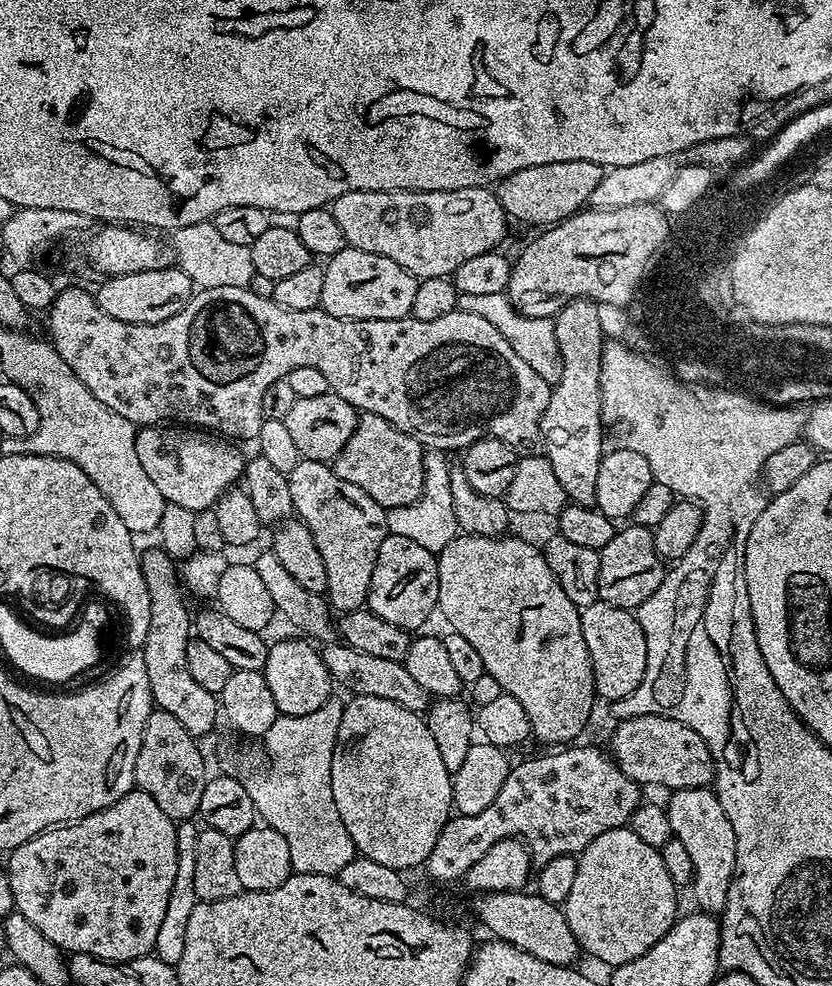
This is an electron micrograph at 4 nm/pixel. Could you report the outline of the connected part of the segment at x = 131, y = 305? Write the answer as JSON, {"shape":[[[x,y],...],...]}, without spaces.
{"shape":[[[178,266],[159,268],[158,270],[142,270],[138,274],[122,274],[109,276],[103,281],[100,289],[95,289],[94,295],[102,314],[110,314],[110,318],[118,318],[118,322],[134,322],[135,324],[157,324],[166,322],[166,318],[174,318],[190,302],[194,294],[194,285],[190,277]]]}

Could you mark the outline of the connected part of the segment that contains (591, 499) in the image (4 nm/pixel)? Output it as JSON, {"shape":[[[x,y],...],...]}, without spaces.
{"shape":[[[572,300],[556,313],[554,323],[564,365],[560,380],[553,387],[550,402],[540,419],[543,451],[554,470],[559,491],[571,503],[596,503],[598,466],[606,451],[604,424],[606,413],[600,389],[600,371],[604,357],[604,324],[600,321],[601,309],[590,300]]]}

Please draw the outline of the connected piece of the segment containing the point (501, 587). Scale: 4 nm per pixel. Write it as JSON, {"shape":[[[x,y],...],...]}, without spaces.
{"shape":[[[460,534],[438,553],[438,612],[439,615],[442,614],[448,619],[447,627],[451,631],[462,634],[462,638],[468,639],[478,649],[485,672],[489,672],[497,680],[498,686],[502,686],[504,695],[518,698],[518,703],[525,708],[526,716],[530,718],[532,736],[540,739],[544,744],[552,744],[548,746],[568,746],[575,741],[572,739],[587,726],[588,719],[592,716],[592,707],[598,704],[594,670],[590,662],[590,654],[586,650],[586,638],[582,638],[581,609],[576,608],[574,602],[566,598],[566,590],[558,586],[558,578],[554,578],[543,551],[539,547],[535,548],[530,541],[519,540],[512,535],[505,534],[497,538]]]}

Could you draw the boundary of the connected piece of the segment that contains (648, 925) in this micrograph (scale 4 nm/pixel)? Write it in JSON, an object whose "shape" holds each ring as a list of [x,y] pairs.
{"shape":[[[625,826],[598,834],[598,838],[594,838],[594,842],[590,842],[590,846],[579,853],[578,875],[574,877],[574,886],[562,907],[566,922],[570,922],[570,930],[574,930],[574,938],[580,943],[581,949],[607,966],[615,966],[642,958],[642,954],[646,954],[654,942],[670,931],[678,919],[676,895],[678,889],[666,871],[659,848],[646,846],[646,842],[642,842],[642,838],[638,838],[631,827]]]}

